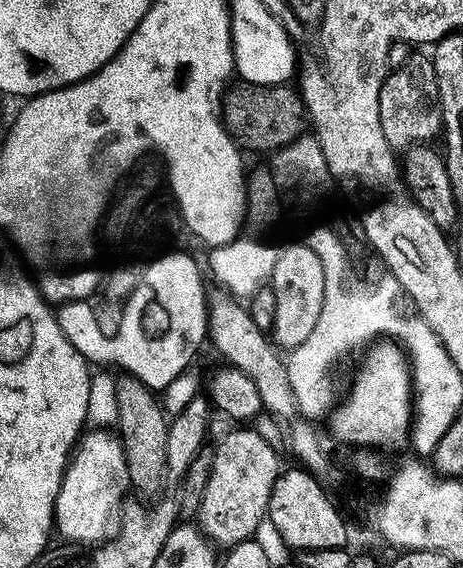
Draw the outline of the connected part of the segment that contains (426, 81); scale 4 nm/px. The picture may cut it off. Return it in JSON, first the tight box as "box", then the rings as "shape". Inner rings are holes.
{"box":[379,52,443,151],"shape":[[[412,52],[401,67],[391,69],[383,81],[379,96],[381,111],[381,131],[385,131],[385,139],[396,151],[406,151],[412,145],[431,143],[440,136],[443,120],[439,110],[439,92],[437,91],[437,74],[433,72],[430,56]]]}

